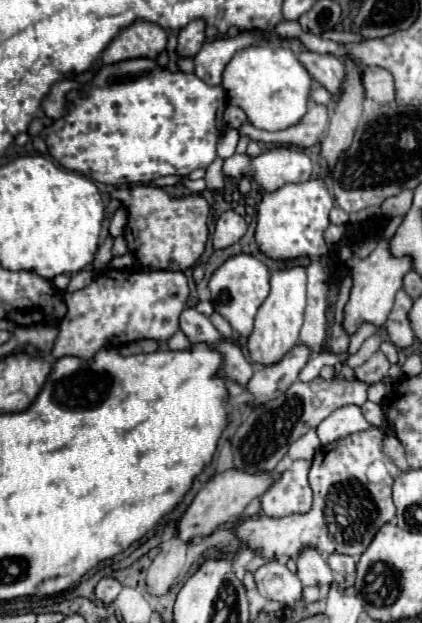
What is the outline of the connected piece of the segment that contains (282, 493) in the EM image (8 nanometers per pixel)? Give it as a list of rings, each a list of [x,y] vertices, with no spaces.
[[[296,460],[278,482],[274,482],[262,496],[262,512],[270,518],[308,512],[312,506],[312,490],[308,472],[312,462]]]

